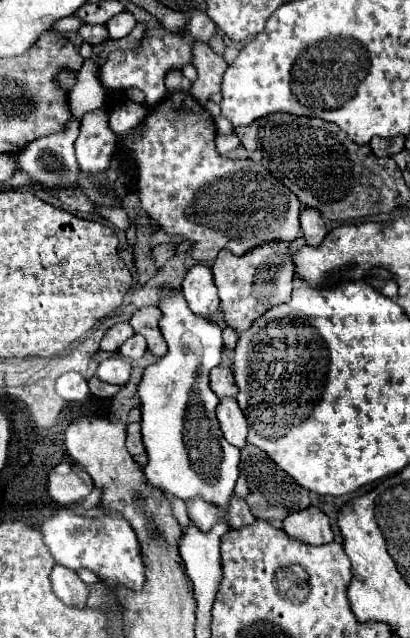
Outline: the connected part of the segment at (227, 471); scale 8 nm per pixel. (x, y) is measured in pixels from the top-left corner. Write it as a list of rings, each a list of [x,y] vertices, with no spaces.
[[[161,286],[157,294],[159,294],[159,310],[161,310],[159,328],[169,346],[169,352],[161,360],[145,368],[143,380],[139,384],[141,414],[143,414],[141,434],[143,434],[143,446],[149,456],[149,462],[143,468],[143,472],[147,476],[147,482],[165,494],[179,496],[181,500],[203,496],[211,504],[227,506],[227,500],[233,494],[233,486],[239,476],[239,450],[231,446],[219,430],[219,422],[215,416],[219,398],[209,386],[209,372],[221,364],[221,350],[223,350],[221,328],[213,324],[209,318],[197,316],[189,308],[181,288]]]

